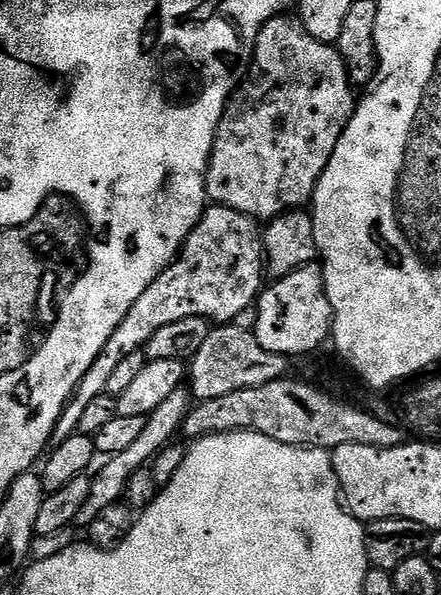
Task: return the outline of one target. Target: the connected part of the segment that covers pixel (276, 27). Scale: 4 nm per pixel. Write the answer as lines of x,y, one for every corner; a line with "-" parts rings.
287,17
270,18
261,28
261,32
257,36
255,54
252,56
250,67
246,71
246,74
248,73
247,79
244,82
242,79
234,87
232,96
227,102
227,111
223,113
223,119
215,137
215,147
211,153
211,163
207,166
208,199
212,203
240,210
241,213
248,214
250,218
256,220
270,220
278,216
278,214
286,214
288,210
306,207
314,199
317,184
333,156
333,148
337,148
337,140
341,140
349,120
355,115
357,105
356,87
352,83
350,74
347,73
347,65
339,54
338,49
330,42
322,42
314,38
298,17

